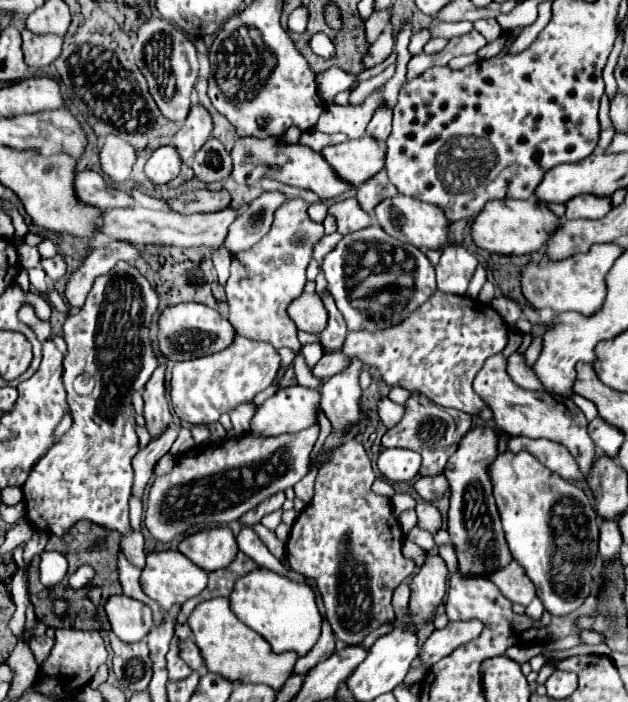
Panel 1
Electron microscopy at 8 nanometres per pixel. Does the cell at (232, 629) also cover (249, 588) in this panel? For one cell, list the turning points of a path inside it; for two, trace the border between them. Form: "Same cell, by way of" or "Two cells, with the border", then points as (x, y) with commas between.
Two cells, with the border (228, 597), (232, 613), (243, 624), (246, 624), (257, 634), (260, 634), (275, 652), (293, 651), (298, 654), (298, 657)

